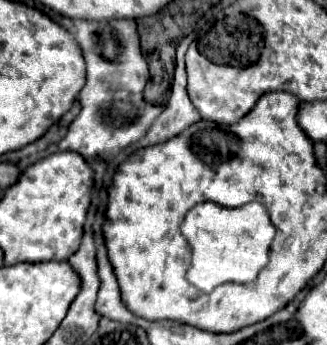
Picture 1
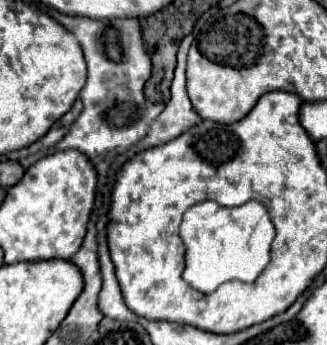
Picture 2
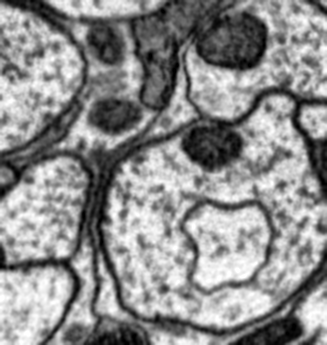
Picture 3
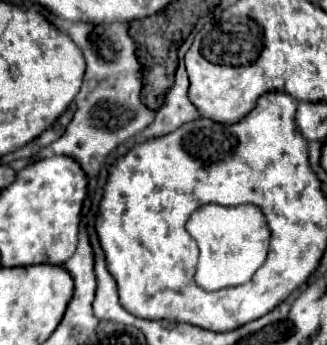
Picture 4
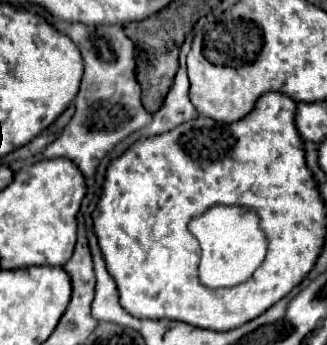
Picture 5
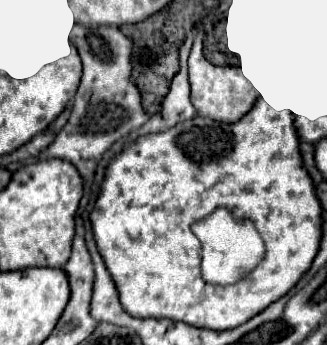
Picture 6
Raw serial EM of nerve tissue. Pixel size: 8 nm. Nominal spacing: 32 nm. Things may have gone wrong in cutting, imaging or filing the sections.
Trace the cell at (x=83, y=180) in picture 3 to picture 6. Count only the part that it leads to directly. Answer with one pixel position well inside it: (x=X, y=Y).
(x=31, y=223)

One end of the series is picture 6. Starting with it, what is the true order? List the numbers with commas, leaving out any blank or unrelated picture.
6, 5, 4, 3, 1, 2

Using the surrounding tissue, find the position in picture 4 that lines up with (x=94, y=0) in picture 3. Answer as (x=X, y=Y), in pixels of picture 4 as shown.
(x=94, y=0)

